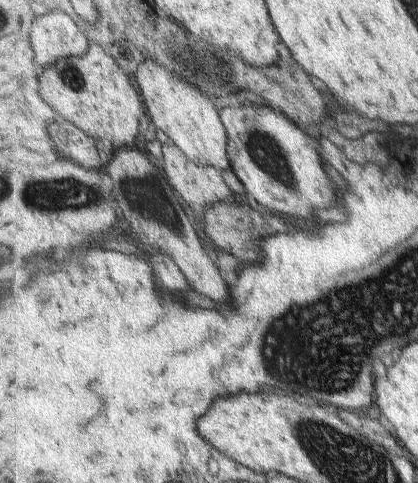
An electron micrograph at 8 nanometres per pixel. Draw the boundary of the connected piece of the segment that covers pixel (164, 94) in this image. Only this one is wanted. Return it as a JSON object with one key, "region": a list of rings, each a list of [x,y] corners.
{"region":[[[147,58],[136,73],[140,92],[147,102],[149,120],[163,133],[165,139],[177,144],[197,164],[215,166],[221,171],[232,169],[228,153],[228,131],[221,117],[221,111],[202,92],[183,79],[173,78],[163,65]]]}

